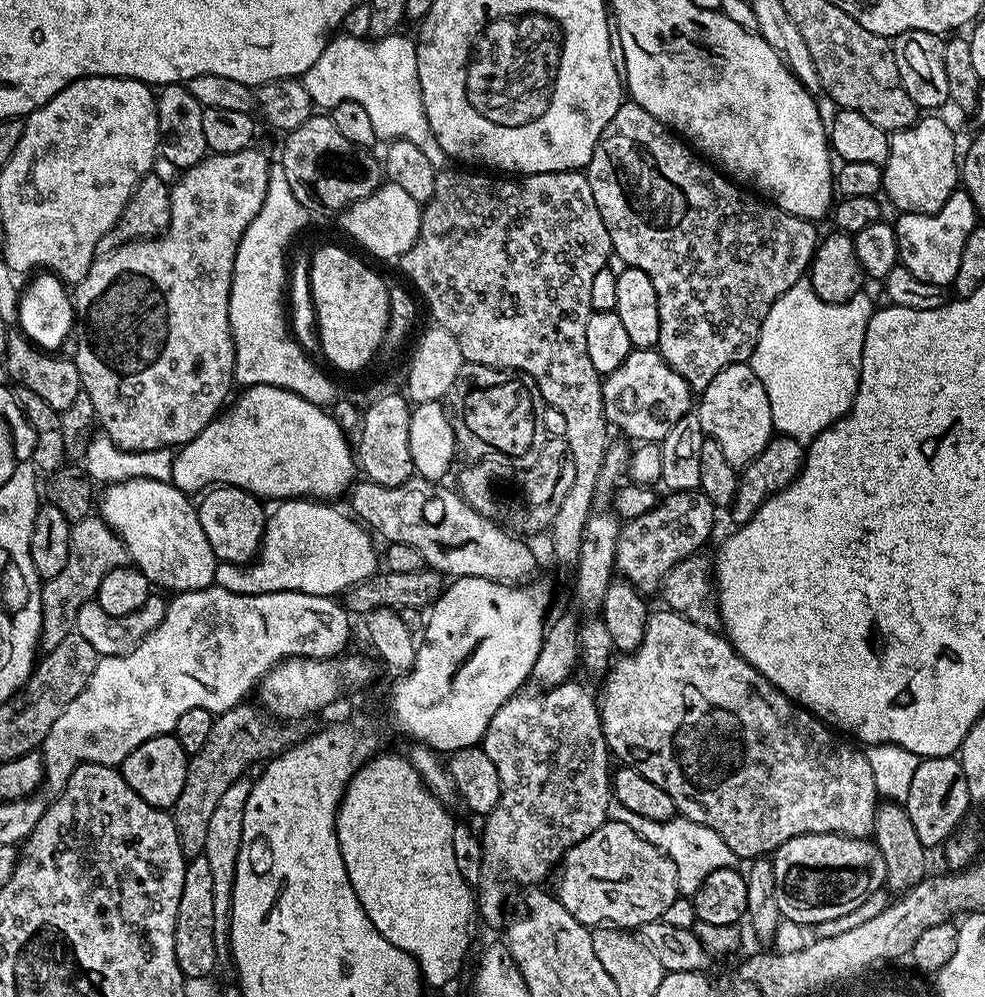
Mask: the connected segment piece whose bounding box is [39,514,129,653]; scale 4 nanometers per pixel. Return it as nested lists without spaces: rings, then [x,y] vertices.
[[[93,514],[72,524],[70,554],[66,558],[66,566],[54,578],[43,581],[40,590],[42,630],[39,651],[41,653],[54,650],[54,646],[60,645],[66,634],[74,631],[78,610],[95,601],[98,586],[102,586],[102,578],[106,578],[110,570],[118,570],[128,563],[126,546],[113,528],[105,520],[101,520],[99,515]]]

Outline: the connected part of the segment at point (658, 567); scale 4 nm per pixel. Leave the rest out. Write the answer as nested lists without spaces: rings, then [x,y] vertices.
[[[668,492],[642,518],[623,521],[616,547],[616,569],[623,579],[633,584],[641,594],[661,591],[666,574],[687,556],[695,556],[708,540],[717,509],[703,492]]]

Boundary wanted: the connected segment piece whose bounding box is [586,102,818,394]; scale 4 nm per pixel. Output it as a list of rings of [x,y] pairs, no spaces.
[[[635,102],[621,103],[618,114],[610,118],[610,122],[602,130],[598,142],[592,151],[592,157],[586,169],[586,175],[590,182],[590,190],[594,193],[594,202],[598,206],[598,214],[602,214],[602,222],[606,222],[606,230],[610,234],[612,251],[618,258],[628,264],[630,268],[637,268],[646,274],[650,274],[650,282],[658,294],[658,342],[656,348],[660,357],[664,359],[682,378],[691,386],[693,393],[699,394],[714,382],[714,378],[728,364],[743,364],[751,361],[752,351],[762,330],[762,322],[766,314],[770,314],[770,306],[790,286],[802,279],[807,273],[808,266],[812,262],[812,256],[816,253],[818,235],[817,225],[810,220],[803,220],[789,212],[783,212],[775,204],[745,190],[741,185],[733,182],[723,172],[717,170],[711,163],[705,162],[677,133],[669,130],[661,120],[656,120],[654,114],[642,110]]]

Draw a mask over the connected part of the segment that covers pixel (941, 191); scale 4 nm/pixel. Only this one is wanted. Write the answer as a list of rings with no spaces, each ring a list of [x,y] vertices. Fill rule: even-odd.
[[[924,114],[917,119],[915,124],[911,124],[909,128],[904,128],[900,132],[891,133],[890,136],[890,154],[888,155],[888,161],[882,165],[884,170],[884,186],[882,189],[883,195],[888,195],[892,199],[892,204],[896,207],[896,210],[900,212],[937,212],[942,210],[942,206],[946,202],[946,198],[950,198],[952,192],[957,191],[958,188],[958,152],[956,156],[956,136],[952,133],[952,128],[944,120],[939,120],[939,115],[936,114]]]

